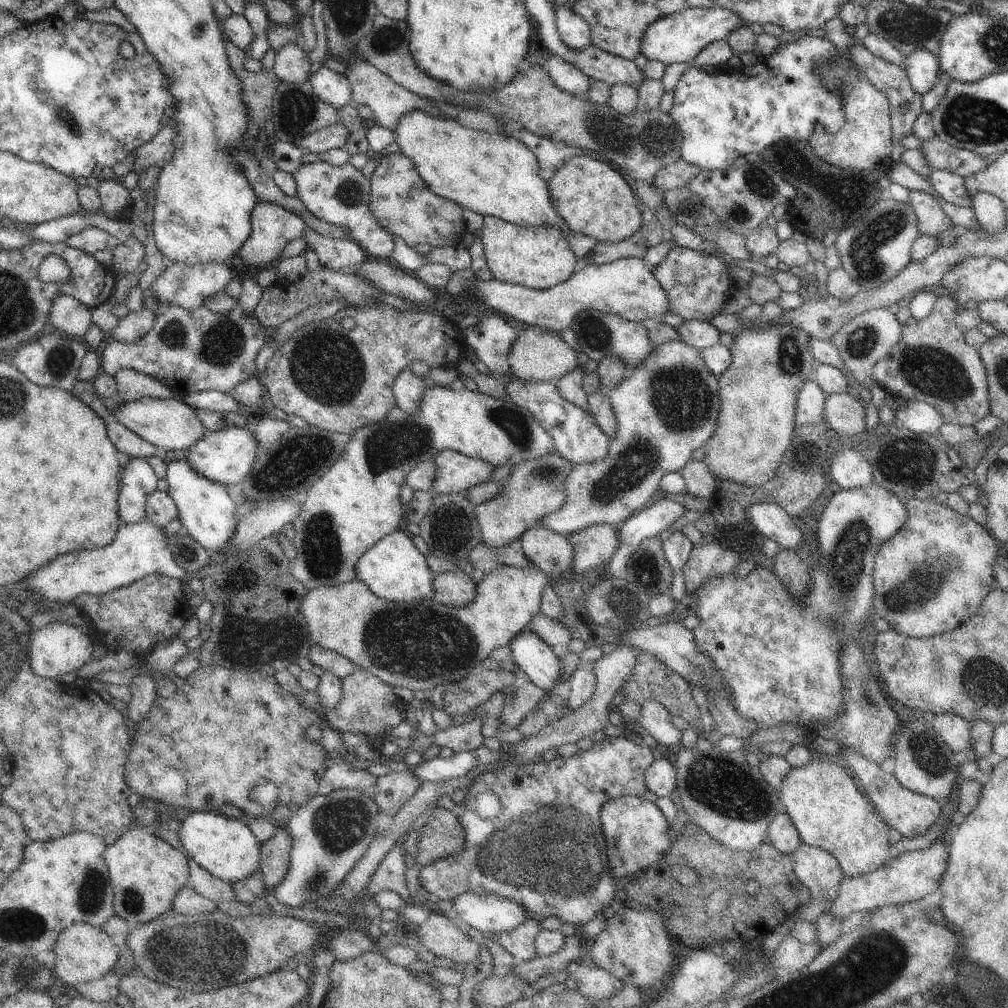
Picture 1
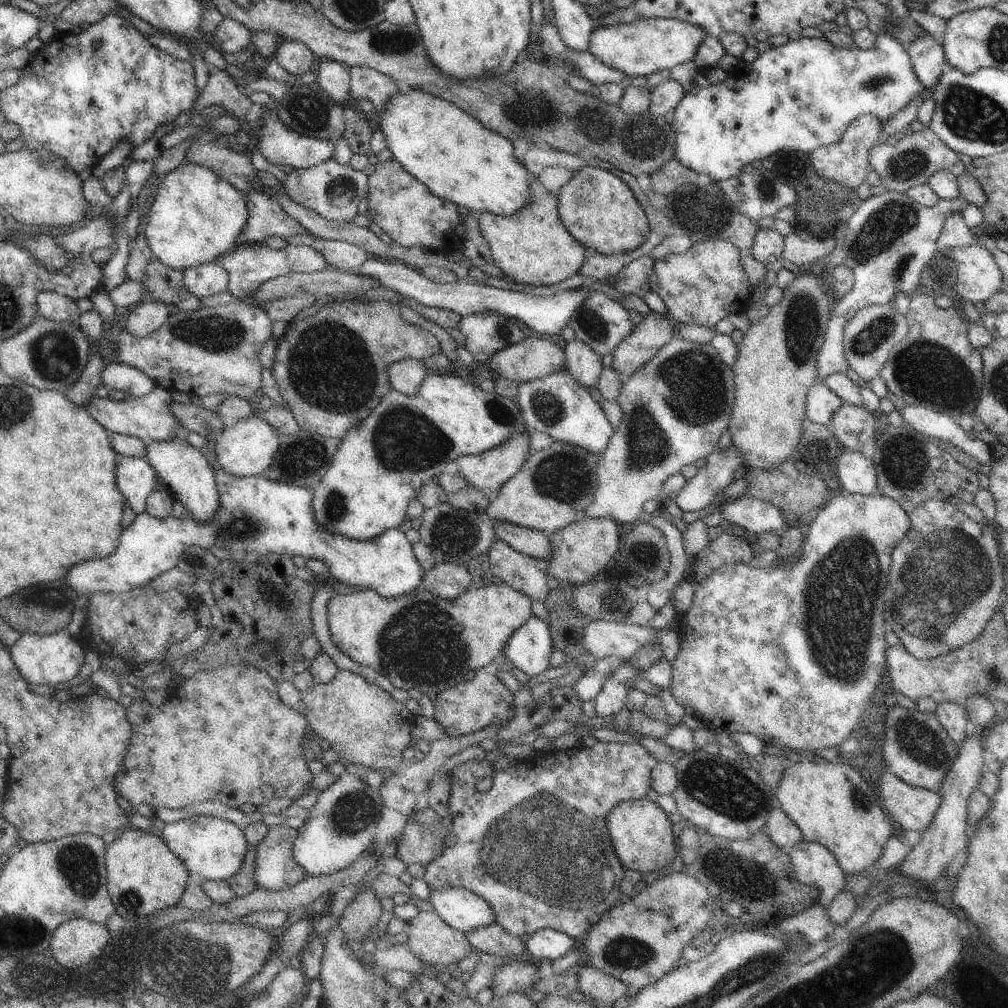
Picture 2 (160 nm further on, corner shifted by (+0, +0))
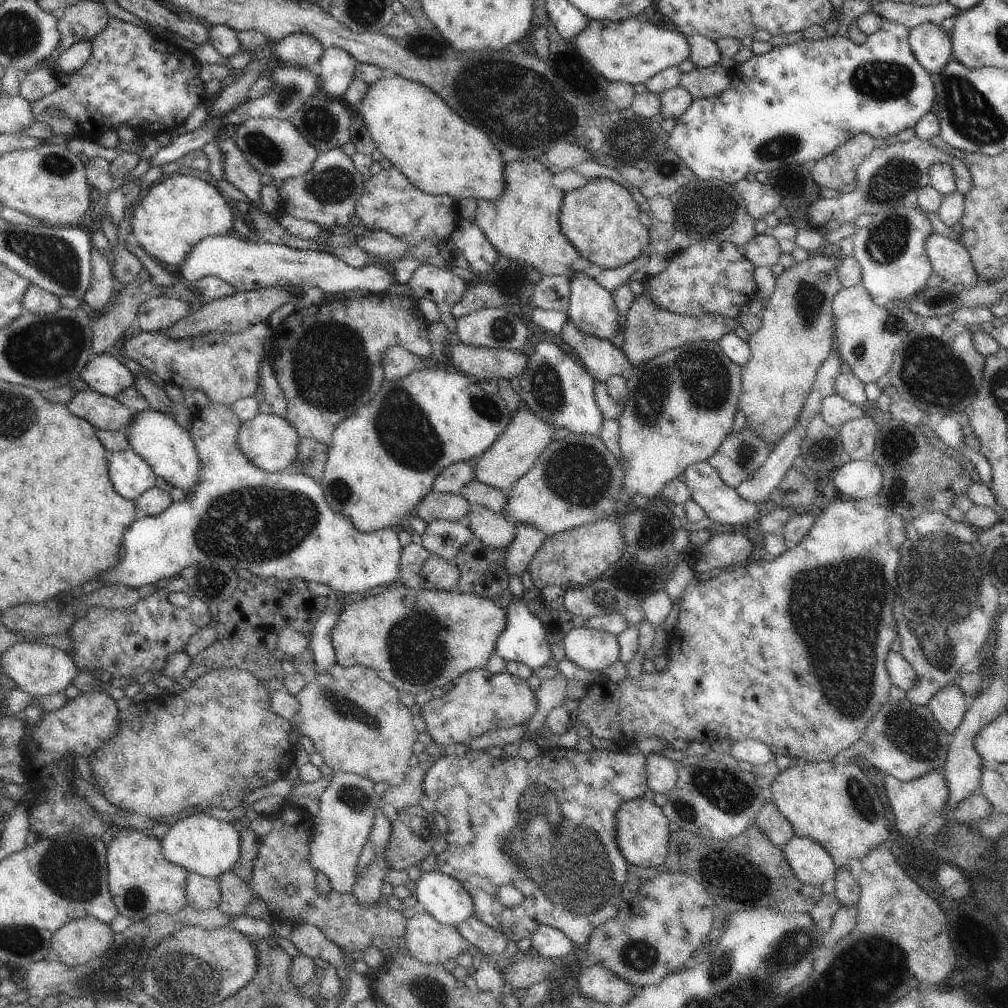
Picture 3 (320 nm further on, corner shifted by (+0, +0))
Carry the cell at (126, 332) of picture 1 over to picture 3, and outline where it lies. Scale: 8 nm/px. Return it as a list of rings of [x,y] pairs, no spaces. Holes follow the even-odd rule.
[[[166,295],[149,298],[137,310],[138,322],[144,332],[164,331],[192,312],[188,303]]]

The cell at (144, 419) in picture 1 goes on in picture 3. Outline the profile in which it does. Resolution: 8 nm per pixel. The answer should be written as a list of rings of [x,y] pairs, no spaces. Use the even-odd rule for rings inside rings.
[[[92,389],[78,391],[64,405],[74,416],[87,420],[94,428],[103,431],[129,432],[131,420],[136,413],[131,413],[117,399],[100,394]]]

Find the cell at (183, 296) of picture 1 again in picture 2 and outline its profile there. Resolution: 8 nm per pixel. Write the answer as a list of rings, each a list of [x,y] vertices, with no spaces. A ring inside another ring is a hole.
[[[209,262],[183,271],[180,280],[183,286],[198,299],[229,291],[229,272],[218,264]]]

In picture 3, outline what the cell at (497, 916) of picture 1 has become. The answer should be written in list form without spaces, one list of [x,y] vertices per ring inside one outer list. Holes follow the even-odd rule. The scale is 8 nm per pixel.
[[[438,870],[424,872],[415,887],[419,908],[440,924],[455,927],[473,915],[471,896],[449,874]]]

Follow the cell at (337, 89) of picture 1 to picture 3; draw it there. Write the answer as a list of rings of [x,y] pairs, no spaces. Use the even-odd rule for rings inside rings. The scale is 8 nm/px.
[[[337,46],[328,47],[316,64],[324,92],[337,97],[345,94],[348,84],[355,76],[357,60]]]

